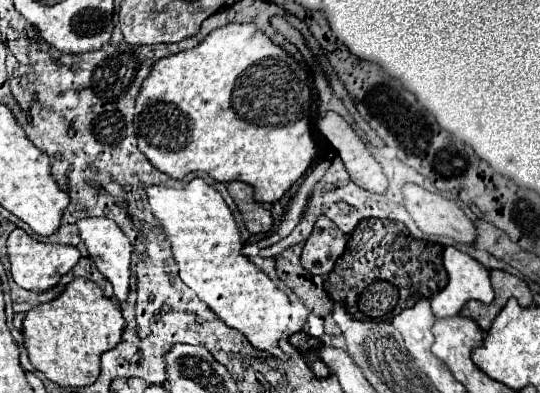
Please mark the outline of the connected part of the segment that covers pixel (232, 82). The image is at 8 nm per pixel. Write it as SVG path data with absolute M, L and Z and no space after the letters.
M231 23L221 29L215 29L213 33L207 35L207 39L189 51L181 51L177 55L163 57L161 61L155 63L151 75L145 79L141 93L137 97L137 109L135 109L135 133L139 135L139 149L147 155L147 159L165 175L173 179L183 179L185 175L193 171L203 171L215 181L243 181L255 187L255 199L257 203L275 203L279 201L289 187L309 169L317 155L317 147L313 143L311 135L311 123L313 123L313 89L311 89L311 77L309 73L295 61L293 55L289 55L283 47L275 45L263 31L257 29L255 23L249 25L239 25Z

